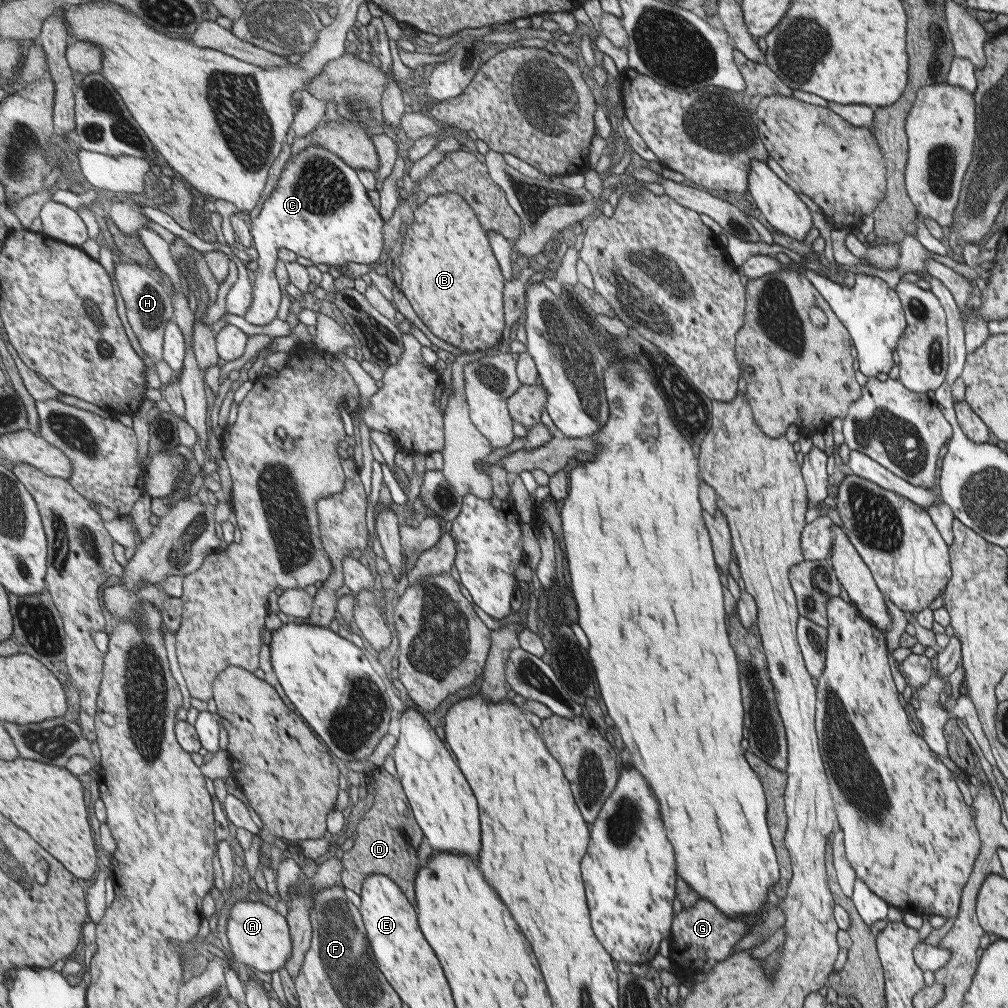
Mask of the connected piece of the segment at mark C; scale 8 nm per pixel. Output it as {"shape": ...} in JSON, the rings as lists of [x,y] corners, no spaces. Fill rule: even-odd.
{"shape":[[[310,145],[304,149],[299,156],[290,160],[285,167],[277,188],[273,191],[271,198],[263,203],[262,214],[251,219],[251,232],[254,236],[254,247],[258,252],[258,268],[253,272],[253,291],[251,308],[246,316],[249,323],[263,326],[271,324],[277,319],[279,308],[281,308],[281,294],[275,284],[275,266],[280,259],[279,252],[287,248],[296,252],[299,256],[309,259],[318,266],[340,266],[344,267],[348,262],[357,264],[371,264],[379,258],[381,246],[384,246],[384,238],[381,238],[381,218],[377,210],[369,204],[367,192],[361,186],[361,182],[355,176],[355,170],[347,162],[341,160],[337,154],[319,145]]]}

